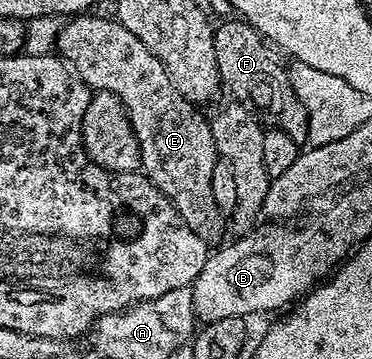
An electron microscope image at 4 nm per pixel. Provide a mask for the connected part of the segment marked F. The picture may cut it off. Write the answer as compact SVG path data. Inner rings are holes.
M242 18L227 19L215 27L213 49L217 53L217 69L224 88L231 90L230 98L242 103L248 112L254 113L260 124L284 131L293 141L303 145L308 142L307 110L297 97L287 76L287 67L271 56L272 48L259 30Z

